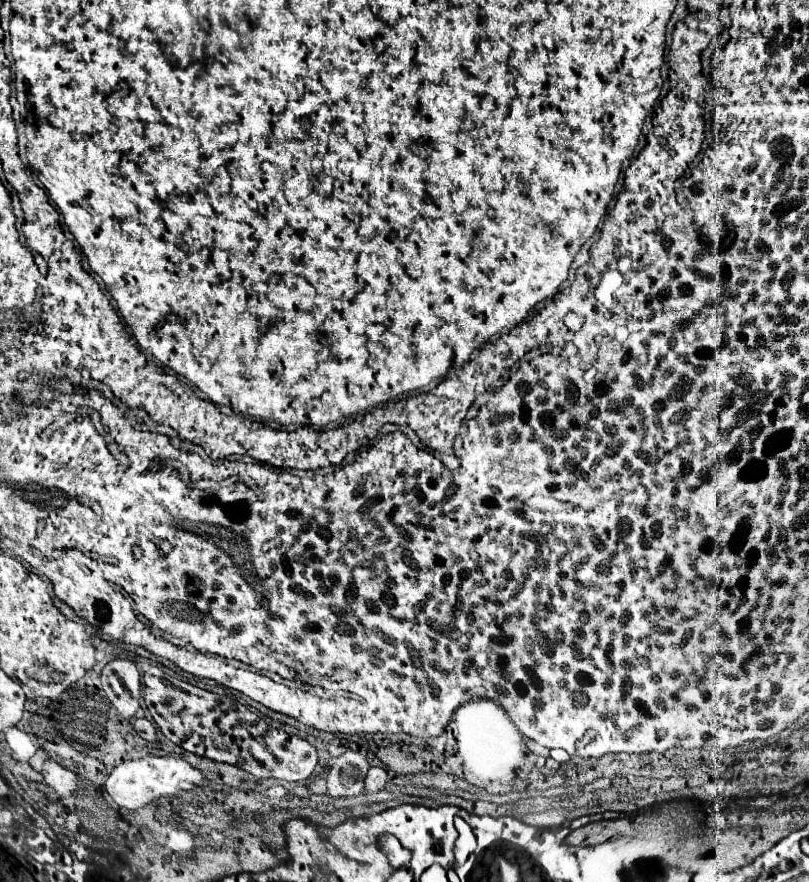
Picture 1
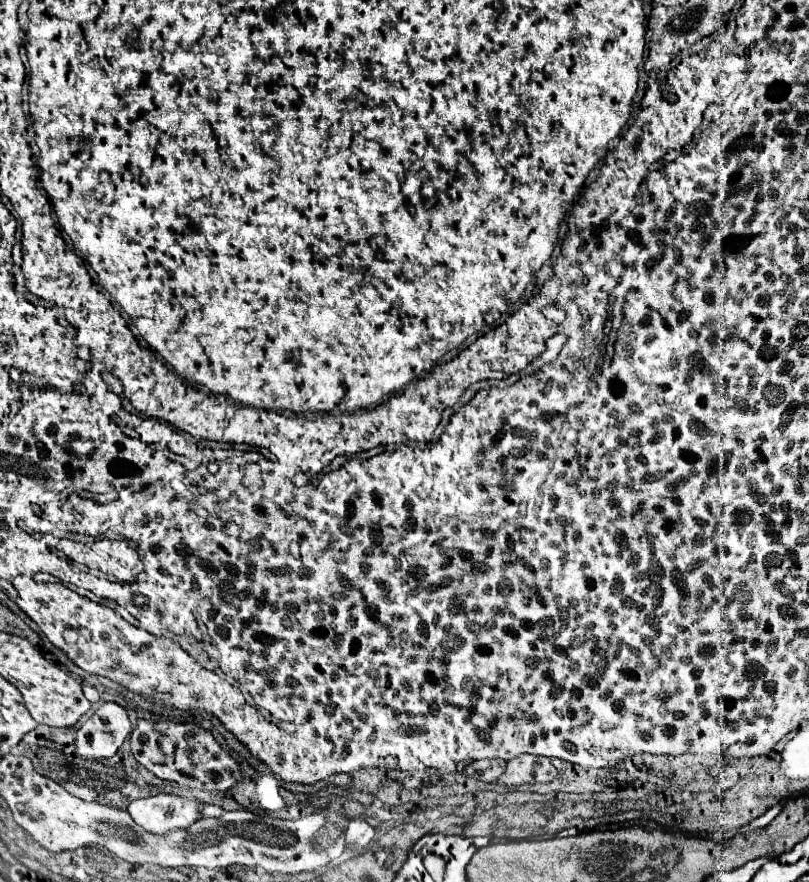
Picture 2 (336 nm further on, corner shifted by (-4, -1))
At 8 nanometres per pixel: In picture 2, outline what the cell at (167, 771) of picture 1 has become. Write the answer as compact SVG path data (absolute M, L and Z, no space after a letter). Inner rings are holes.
M157 794L151 798L135 800L127 806L129 816L137 826L155 836L165 836L179 828L189 828L199 820L199 808L203 802L183 796Z

